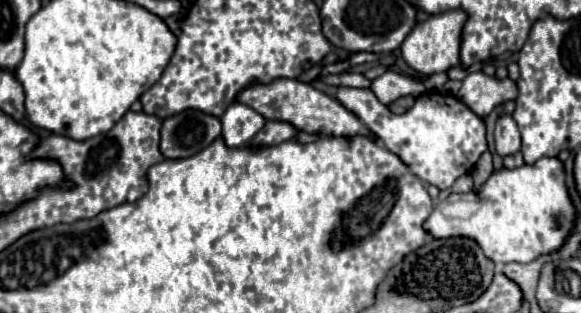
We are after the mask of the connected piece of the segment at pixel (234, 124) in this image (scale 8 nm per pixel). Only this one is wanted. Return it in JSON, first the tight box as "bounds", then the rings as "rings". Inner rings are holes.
{"bounds":[221,102,265,148],"rings":[[[235,102],[221,116],[221,124],[223,124],[221,136],[225,144],[231,148],[237,148],[251,142],[251,138],[263,128],[265,118],[251,106]]]}

